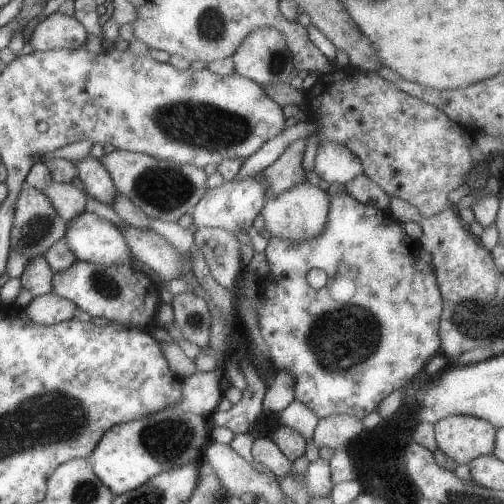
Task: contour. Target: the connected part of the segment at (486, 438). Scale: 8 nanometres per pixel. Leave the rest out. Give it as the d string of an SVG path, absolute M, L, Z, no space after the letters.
M452 415L433 425L438 448L459 465L494 452L497 428L487 420Z

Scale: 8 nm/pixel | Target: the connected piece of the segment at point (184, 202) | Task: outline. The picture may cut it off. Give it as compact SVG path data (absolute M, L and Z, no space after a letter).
M121 150L105 154L98 160L106 167L119 193L133 201L150 219L177 223L202 200L207 189L206 170L191 164L176 164L171 160L158 160L149 154Z

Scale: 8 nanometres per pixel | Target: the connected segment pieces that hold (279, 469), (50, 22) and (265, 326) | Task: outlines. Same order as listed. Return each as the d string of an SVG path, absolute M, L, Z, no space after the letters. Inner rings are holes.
M255 437L251 450L257 466L268 470L276 478L292 474L293 461L269 437Z
M56 11L38 21L28 43L34 51L78 50L85 46L86 38L88 31L76 17Z
M342 191L340 194L330 195L328 222L326 222L326 228L322 230L322 234L318 234L316 238L302 242L278 237L270 237L269 239L265 254L268 264L270 264L270 272L267 276L258 275L256 278L256 286L260 290L258 294L264 300L264 306L258 310L257 324L262 338L268 344L268 348L265 350L267 358L272 361L276 371L286 370L288 374L292 374L296 378L297 388L294 388L294 392L297 392L296 399L313 410L319 419L337 415L350 415L363 419L370 412L376 410L386 396L390 397L392 392L404 388L408 382L423 373L425 363L441 350L442 340L440 340L439 330L443 298L438 286L435 268L431 263L422 260L421 242L410 238L404 231L403 225L404 221L394 220L389 210L378 210L369 204L362 204L358 200L354 200L346 191ZM313 268L326 272L327 282L325 286L316 289L308 283L306 276Z

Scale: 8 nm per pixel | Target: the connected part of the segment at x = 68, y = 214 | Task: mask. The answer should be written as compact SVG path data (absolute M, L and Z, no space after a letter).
M52 181L47 188L43 189L43 192L48 196L50 204L56 208L56 212L66 222L86 212L86 192L76 185Z

